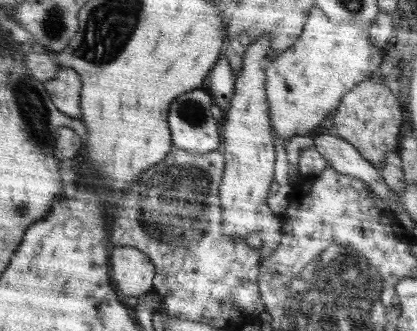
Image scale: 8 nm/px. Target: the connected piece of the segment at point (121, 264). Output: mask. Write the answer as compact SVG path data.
M118 246L112 249L109 268L115 290L120 295L127 296L127 300L134 300L153 290L155 266L148 256L138 248Z

